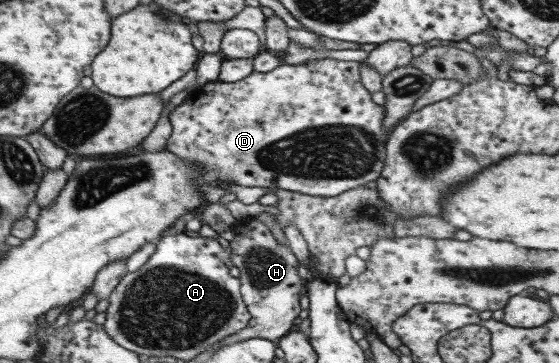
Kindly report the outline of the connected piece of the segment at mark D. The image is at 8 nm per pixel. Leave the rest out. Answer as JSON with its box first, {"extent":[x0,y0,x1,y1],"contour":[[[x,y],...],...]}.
{"extent":[166,58,389,197],"contour":[[[333,58],[307,60],[299,64],[280,63],[269,73],[253,71],[249,76],[235,83],[223,83],[223,81],[209,82],[195,87],[189,92],[185,101],[175,107],[169,119],[171,119],[172,132],[167,141],[166,149],[173,152],[179,159],[201,165],[203,167],[203,179],[205,183],[213,185],[217,181],[235,181],[237,185],[245,187],[278,187],[287,191],[294,191],[300,194],[333,197],[349,191],[350,189],[364,186],[369,181],[375,181],[385,166],[387,158],[386,145],[389,139],[389,129],[385,129],[385,107],[373,103],[372,96],[362,84],[360,76],[360,62],[347,60],[341,61]]]}

